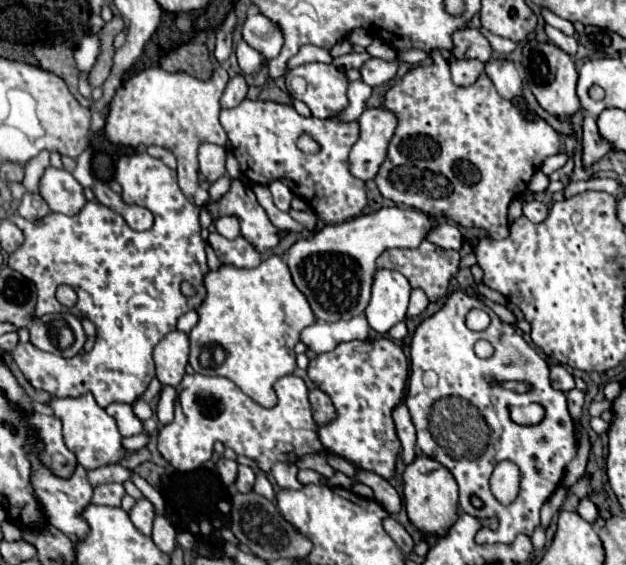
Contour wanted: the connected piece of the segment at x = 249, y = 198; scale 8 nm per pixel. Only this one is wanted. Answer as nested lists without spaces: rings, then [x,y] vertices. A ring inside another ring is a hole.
[[[232,178],[232,188],[228,190],[228,194],[224,194],[216,204],[210,204],[208,210],[214,218],[224,214],[236,216],[240,220],[240,234],[250,240],[262,254],[270,248],[276,248],[282,238],[288,236],[286,230],[280,230],[270,222],[254,192],[238,178]]]

